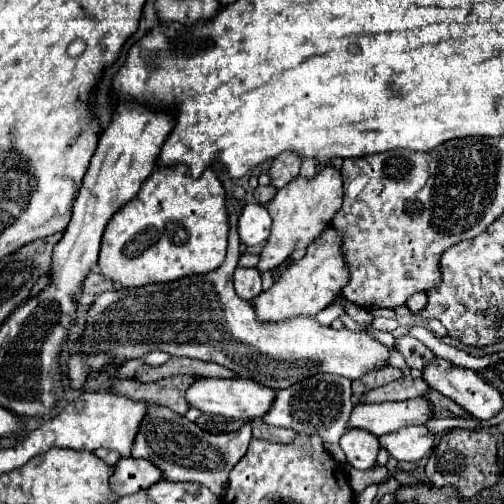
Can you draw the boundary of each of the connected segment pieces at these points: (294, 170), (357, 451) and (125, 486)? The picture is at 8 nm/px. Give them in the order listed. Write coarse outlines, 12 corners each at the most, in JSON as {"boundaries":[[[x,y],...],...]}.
{"boundaries":[[[280,154],[268,172],[276,190],[298,176],[298,154]],[[346,430],[340,448],[348,464],[368,470],[380,444],[370,432]],[[120,458],[110,486],[118,496],[146,490],[162,470],[146,460]]]}

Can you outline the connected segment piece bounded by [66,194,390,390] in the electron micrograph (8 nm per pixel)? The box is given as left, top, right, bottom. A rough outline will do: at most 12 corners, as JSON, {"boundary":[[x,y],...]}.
{"boundary":[[218,270],[102,292],[66,366],[84,388],[150,350],[274,390],[356,380],[388,346],[316,318],[262,322]]}

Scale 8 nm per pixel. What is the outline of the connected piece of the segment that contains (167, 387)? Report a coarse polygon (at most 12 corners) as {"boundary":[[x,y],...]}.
{"boundary":[[178,374],[138,384],[128,378],[114,386],[140,402],[158,402],[178,414],[190,404],[186,386],[200,376]]}

